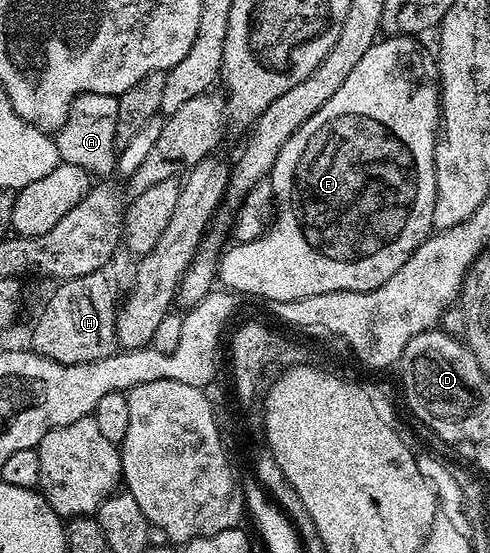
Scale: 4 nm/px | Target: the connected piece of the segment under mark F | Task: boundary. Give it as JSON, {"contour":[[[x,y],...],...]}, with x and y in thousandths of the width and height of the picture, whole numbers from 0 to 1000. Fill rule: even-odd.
{"contour":[[[788,65],[763,78],[735,116],[718,123],[710,145],[694,152],[694,161],[678,172],[678,181],[653,195],[616,230],[602,239],[571,268],[571,282],[563,282],[563,297],[551,306],[547,325],[559,342],[563,392],[543,421],[512,438],[486,438],[463,450],[445,470],[443,508],[459,523],[488,533],[512,532],[518,539],[545,539],[551,550],[580,542],[612,542],[620,535],[653,535],[661,528],[751,528],[759,521],[776,521],[792,499],[857,448],[865,432],[876,430],[886,416],[882,376],[890,369],[890,304],[886,277],[898,241],[898,150],[894,146],[894,116],[884,96],[878,98],[859,83],[845,65]]]}

